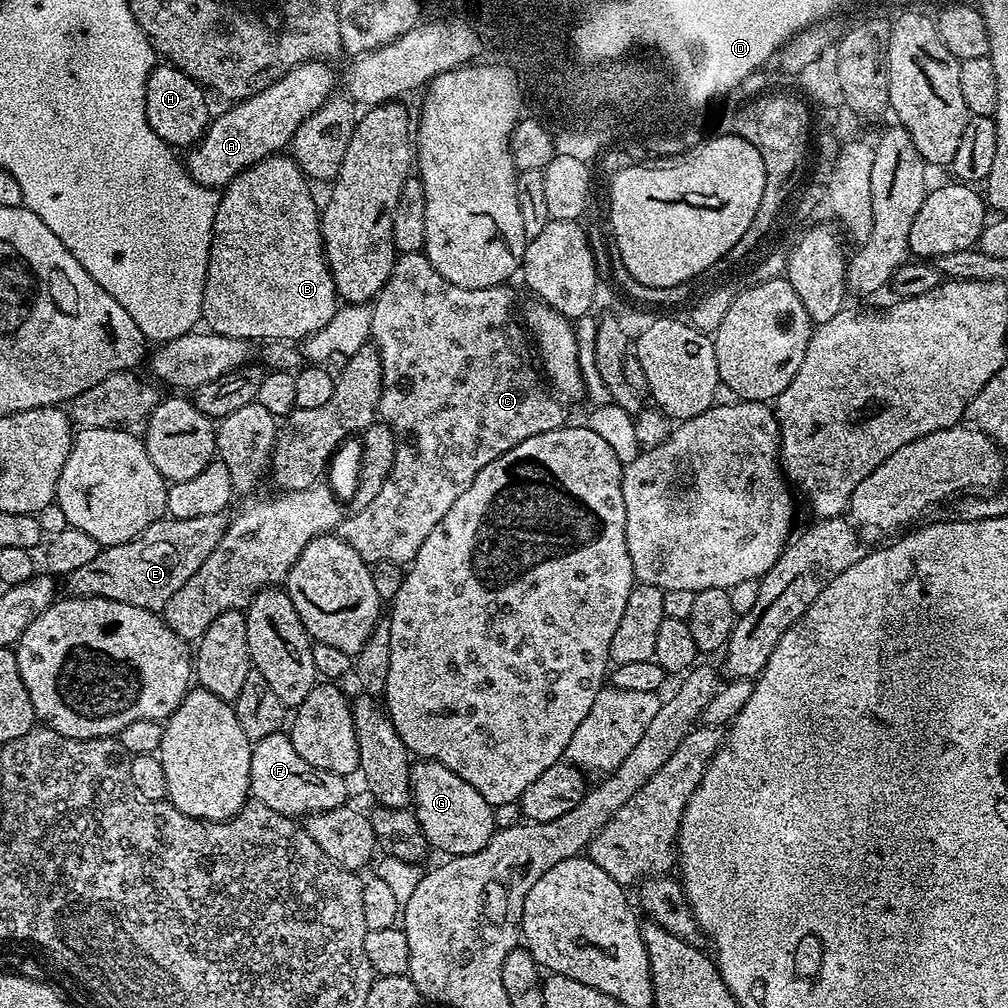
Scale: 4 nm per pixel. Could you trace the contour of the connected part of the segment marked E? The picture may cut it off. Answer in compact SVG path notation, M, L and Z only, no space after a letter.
M222 512L205 514L202 518L165 518L154 522L130 542L101 547L100 553L86 562L86 566L78 566L78 570L68 573L67 591L73 596L97 596L126 602L126 606L138 606L151 612L162 610L166 602L186 586L194 570L210 558L214 546L222 542L229 523L229 517Z

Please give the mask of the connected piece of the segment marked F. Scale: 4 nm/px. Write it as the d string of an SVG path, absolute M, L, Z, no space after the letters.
M283 731L270 734L252 745L248 787L251 799L266 802L270 810L281 812L284 816L307 818L314 812L345 807L349 803L348 783L345 777L330 770L318 770L318 766L310 766L310 762L306 762L306 758L294 750L291 735Z

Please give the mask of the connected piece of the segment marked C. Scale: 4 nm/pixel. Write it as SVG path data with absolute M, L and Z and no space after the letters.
M401 252L397 255L396 265L388 281L384 283L384 289L376 296L374 303L371 305L372 310L372 332L371 343L380 351L380 361L382 362L383 376L382 394L380 395L380 406L378 409L378 416L383 423L389 425L393 432L396 433L396 457L394 458L394 466L390 470L390 478L386 478L386 486L382 486L382 491L374 497L370 506L366 506L362 510L352 512L345 515L340 524L334 529L335 535L339 536L342 542L346 542L346 546L354 546L354 550L358 550L358 554L367 560L369 565L377 564L383 560L392 560L395 564L403 565L404 560L407 562L415 561L418 550L422 550L422 542L426 542L426 538L430 535L430 530L434 530L434 526L438 526L438 522L442 522L442 518L450 511L450 506L454 506L454 502L458 502L458 497L466 490L470 490L470 486L474 482L474 478L478 478L480 471L486 467L490 462L494 462L494 458L498 458L502 454L506 454L506 450L514 450L514 446L518 446L518 442L526 442L526 438L534 438L534 434L546 434L550 430L558 430L565 427L566 420L564 420L564 408L561 397L546 383L545 377L542 375L541 369L538 367L537 361L534 359L534 352L531 347L524 348L524 336L526 340L526 332L522 327L521 321L512 317L512 307L516 304L516 296L511 292L511 287L499 284L498 286L490 286L482 290L470 290L466 286L454 286L454 282L446 282L446 278L442 278L442 274L438 274L438 270L434 270L434 266L430 266L427 256L423 252Z

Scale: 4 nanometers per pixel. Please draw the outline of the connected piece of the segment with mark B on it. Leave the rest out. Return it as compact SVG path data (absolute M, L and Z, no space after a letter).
M277 154L268 156L265 160L259 160L254 166L250 166L245 172L239 172L234 179L223 189L218 214L214 218L214 234L210 246L210 258L206 270L206 286L204 287L204 301L202 302L202 320L211 331L226 338L238 338L249 342L271 342L273 340L287 340L289 342L304 342L316 332L322 330L332 318L338 307L336 295L336 283L332 272L328 269L328 259L324 257L324 235L320 232L321 209L316 208L316 200L312 197L310 181L304 171L291 155Z

